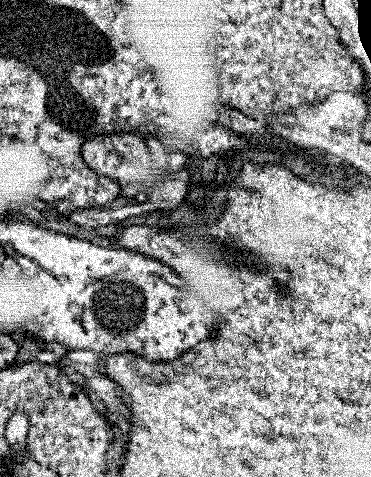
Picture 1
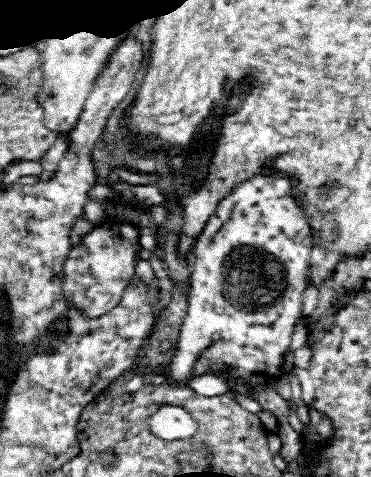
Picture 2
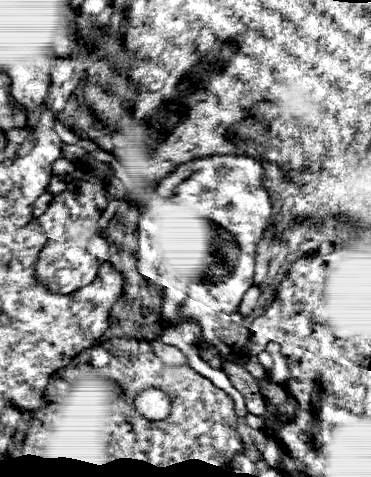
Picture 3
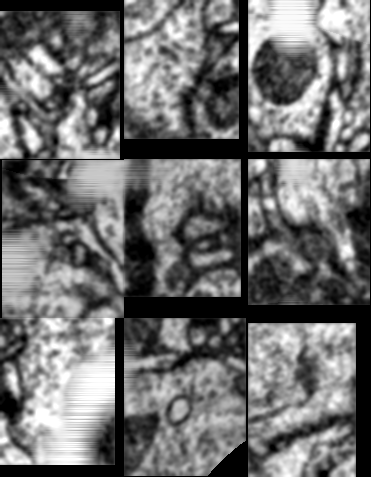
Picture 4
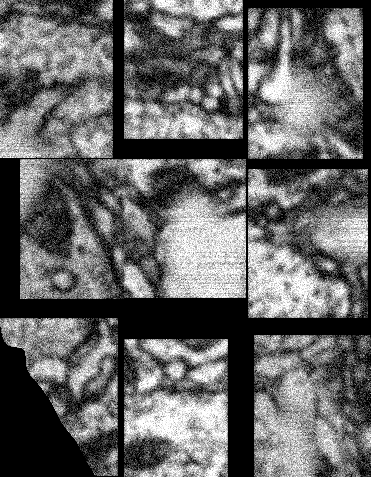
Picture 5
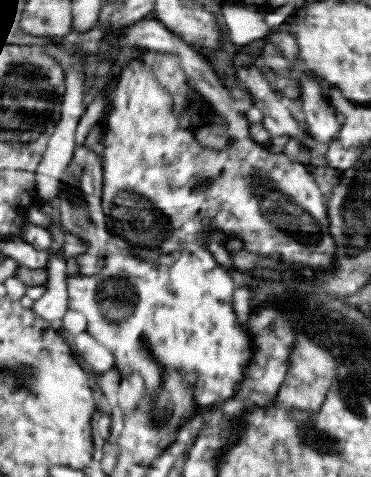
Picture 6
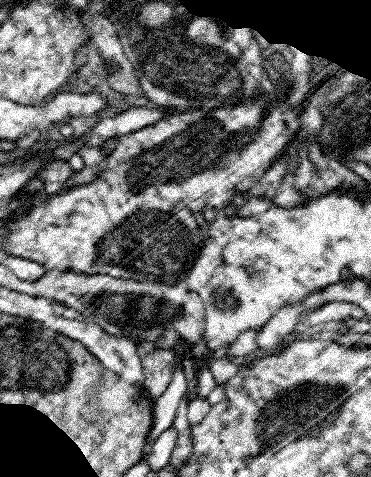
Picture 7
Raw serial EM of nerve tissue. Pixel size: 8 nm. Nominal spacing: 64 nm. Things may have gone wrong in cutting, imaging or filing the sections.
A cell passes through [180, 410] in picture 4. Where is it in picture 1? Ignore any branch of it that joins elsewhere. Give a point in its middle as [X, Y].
[104, 300]

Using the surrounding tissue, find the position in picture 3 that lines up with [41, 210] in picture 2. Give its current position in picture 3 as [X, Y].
[10, 183]

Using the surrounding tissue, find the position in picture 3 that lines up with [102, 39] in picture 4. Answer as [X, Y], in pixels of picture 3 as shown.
[93, 114]

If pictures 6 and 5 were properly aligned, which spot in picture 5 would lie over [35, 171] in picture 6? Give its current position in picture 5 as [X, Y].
[96, 250]

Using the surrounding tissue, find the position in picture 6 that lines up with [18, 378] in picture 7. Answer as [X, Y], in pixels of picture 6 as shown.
[6, 97]

